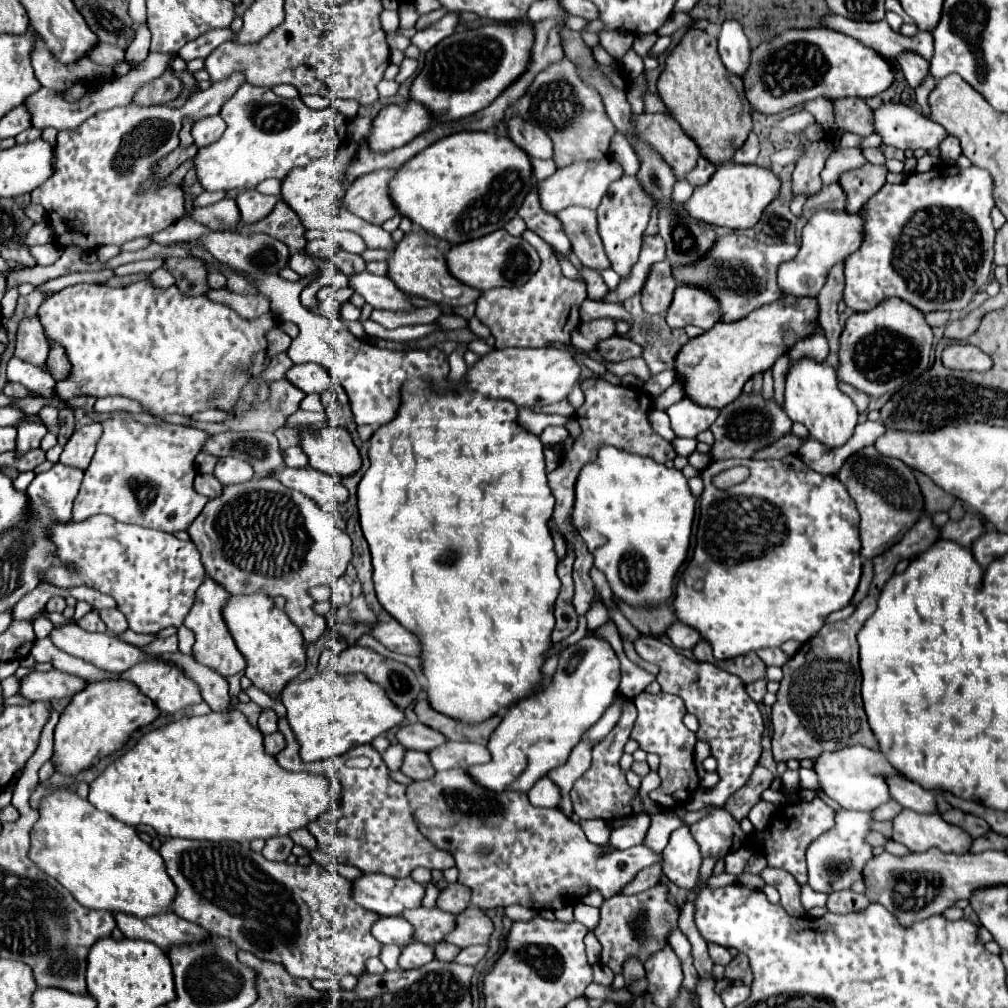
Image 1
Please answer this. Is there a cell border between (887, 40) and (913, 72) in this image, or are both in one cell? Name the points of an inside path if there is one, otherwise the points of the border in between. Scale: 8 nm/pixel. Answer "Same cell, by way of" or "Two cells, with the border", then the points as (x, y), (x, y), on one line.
Two cells, with the border (894, 61), (900, 53), (916, 52), (919, 53), (922, 57), (924, 57), (925, 60), (928, 60), (930, 62)

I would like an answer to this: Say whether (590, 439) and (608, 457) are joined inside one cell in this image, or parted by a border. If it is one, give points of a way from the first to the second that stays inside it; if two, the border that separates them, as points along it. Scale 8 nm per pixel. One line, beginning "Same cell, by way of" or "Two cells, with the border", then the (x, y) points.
Two cells, with the border (576, 481), (580, 476), (580, 471), (586, 465), (596, 461), (597, 452), (604, 447), (612, 446), (632, 455), (648, 457)

